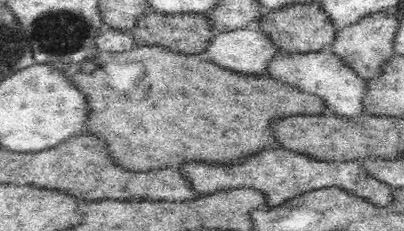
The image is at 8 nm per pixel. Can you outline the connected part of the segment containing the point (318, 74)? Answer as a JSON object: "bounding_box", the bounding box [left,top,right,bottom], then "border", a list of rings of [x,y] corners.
{"bounding_box":[265,50,365,117],"border":[[[319,50],[303,53],[275,52],[265,66],[266,76],[292,84],[300,91],[317,95],[325,103],[325,115],[359,117],[364,113],[361,98],[365,96],[365,79],[349,68],[333,51]]]}

